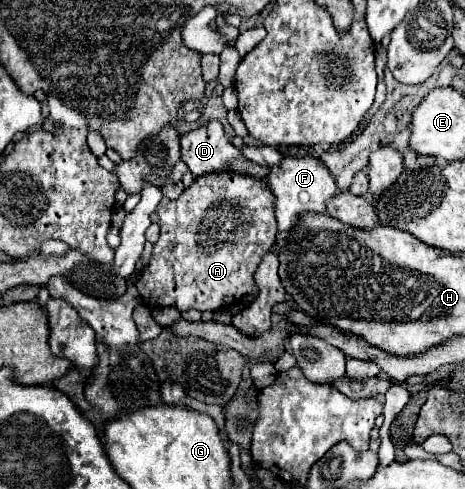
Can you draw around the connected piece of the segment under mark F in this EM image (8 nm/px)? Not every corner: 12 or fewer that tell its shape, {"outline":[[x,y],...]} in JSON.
{"outline":[[311,155],[281,159],[267,175],[279,239],[299,213],[325,213],[337,185]]}

